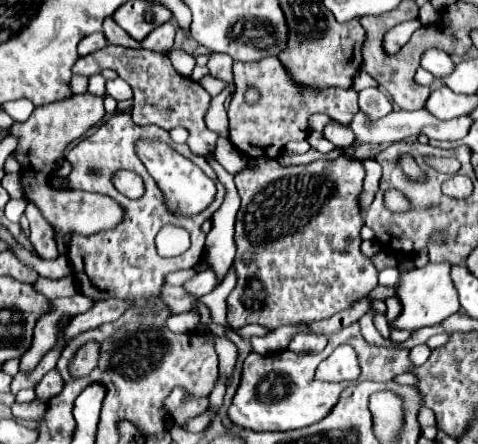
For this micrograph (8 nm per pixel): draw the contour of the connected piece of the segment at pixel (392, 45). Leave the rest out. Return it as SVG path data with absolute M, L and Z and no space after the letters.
M413 19L413 21L405 21L397 27L393 27L387 35L385 35L385 41L383 41L383 47L387 53L397 53L407 41L409 37L413 35L413 31L419 29L419 21Z

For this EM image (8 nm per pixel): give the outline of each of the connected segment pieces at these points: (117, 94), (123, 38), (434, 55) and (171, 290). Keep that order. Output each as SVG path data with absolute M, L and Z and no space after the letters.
M123 79L107 81L107 83L105 83L105 91L107 91L107 95L111 95L115 101L125 101L125 99L131 99L131 97L133 97L131 87L129 87Z
M107 17L107 21L103 23L103 33L107 37L109 43L113 45L123 45L123 47L141 47L135 39L131 39L111 17Z
M427 49L421 59L421 67L427 69L429 73L433 73L437 79L449 77L449 73L455 71L455 63L453 63L451 55L445 51L439 51L439 49Z
M165 285L163 287L163 301L167 303L167 307L173 313L183 313L183 311L191 311L199 299L187 293L183 287Z

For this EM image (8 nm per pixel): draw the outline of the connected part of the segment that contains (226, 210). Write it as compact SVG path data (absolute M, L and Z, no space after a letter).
M213 153L207 155L207 161L219 181L225 185L225 201L223 205L213 213L213 229L207 235L207 245L205 245L205 261L219 273L221 281L225 279L225 273L229 271L233 259L235 259L235 241L233 241L233 225L235 225L235 215L239 211L239 195L233 183L233 175L229 175L223 167L214 159Z

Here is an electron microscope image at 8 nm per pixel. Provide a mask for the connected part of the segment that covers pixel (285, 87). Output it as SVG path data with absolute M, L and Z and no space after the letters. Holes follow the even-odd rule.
M265 57L253 63L233 63L237 91L229 103L229 141L247 157L269 157L277 159L291 139L307 137L307 119L313 113L325 113L329 117L343 117L349 123L359 111L357 93L353 89L311 89L309 85L299 85L277 57ZM249 87L259 91L259 101L255 105L245 103L245 93Z

